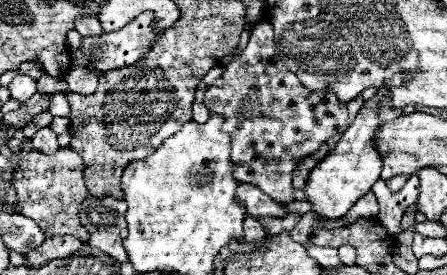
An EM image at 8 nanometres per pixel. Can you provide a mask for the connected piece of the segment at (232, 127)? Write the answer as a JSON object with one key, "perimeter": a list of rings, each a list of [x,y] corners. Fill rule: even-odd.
{"perimeter":[[[262,20],[252,28],[249,42],[242,54],[236,56],[228,66],[224,67],[224,72],[217,83],[206,88],[204,104],[210,110],[210,114],[220,114],[226,120],[222,130],[232,136],[230,158],[234,164],[236,182],[254,184],[264,194],[268,194],[274,202],[280,202],[280,204],[288,204],[294,200],[292,172],[296,164],[304,156],[316,152],[320,144],[324,144],[328,138],[342,134],[348,128],[348,120],[350,120],[346,106],[338,102],[334,94],[326,90],[312,92],[304,88],[298,76],[284,66],[282,58],[276,54],[274,32],[268,20]]]}

